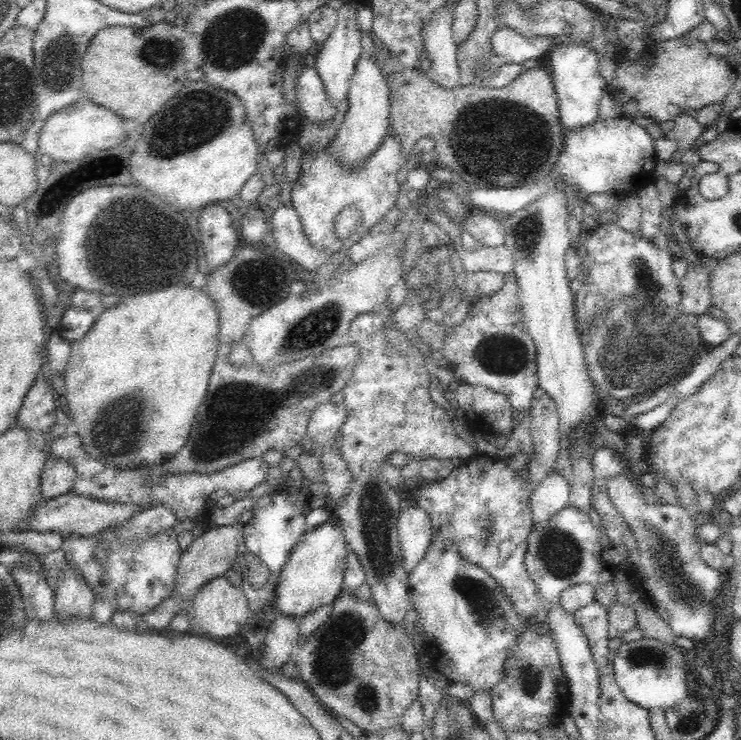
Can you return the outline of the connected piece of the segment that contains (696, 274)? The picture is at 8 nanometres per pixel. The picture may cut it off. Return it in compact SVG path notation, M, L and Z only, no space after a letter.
M698 263L686 264L686 275L680 279L682 300L677 309L682 314L700 316L713 306L710 293L709 273Z

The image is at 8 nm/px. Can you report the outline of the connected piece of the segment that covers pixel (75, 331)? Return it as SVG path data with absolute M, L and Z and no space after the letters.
M66 304L61 321L58 323L56 332L69 343L82 338L90 327L96 322L98 314L102 314L102 308L92 308L92 310L80 310Z

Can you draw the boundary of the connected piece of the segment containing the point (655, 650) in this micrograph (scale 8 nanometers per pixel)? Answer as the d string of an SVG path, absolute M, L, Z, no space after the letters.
M645 638L637 642L620 641L614 654L614 681L618 683L624 697L634 705L650 711L653 709L670 709L678 707L688 696L686 676L684 676L684 656L676 650L675 644L665 644L654 638Z

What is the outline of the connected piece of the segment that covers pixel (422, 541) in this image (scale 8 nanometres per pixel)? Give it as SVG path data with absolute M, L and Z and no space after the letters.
M413 499L405 501L397 520L397 533L402 567L410 572L433 541L430 513Z

